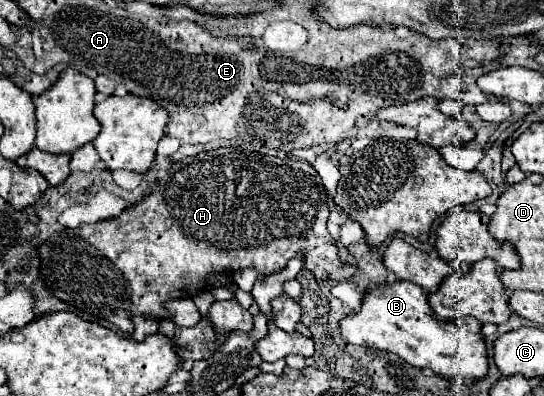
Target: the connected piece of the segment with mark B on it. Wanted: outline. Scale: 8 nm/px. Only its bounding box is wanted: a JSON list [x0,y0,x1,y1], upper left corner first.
[339,280,487,378]

